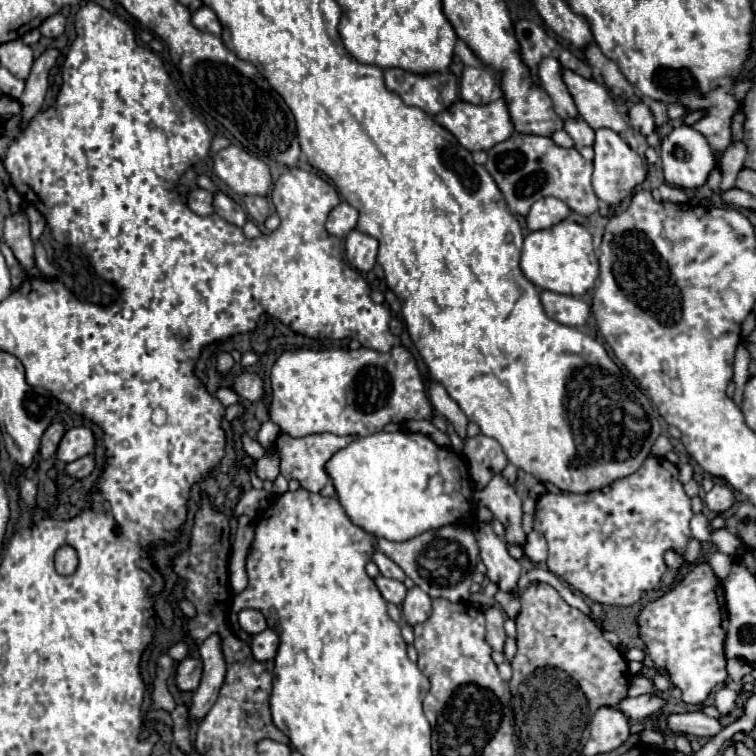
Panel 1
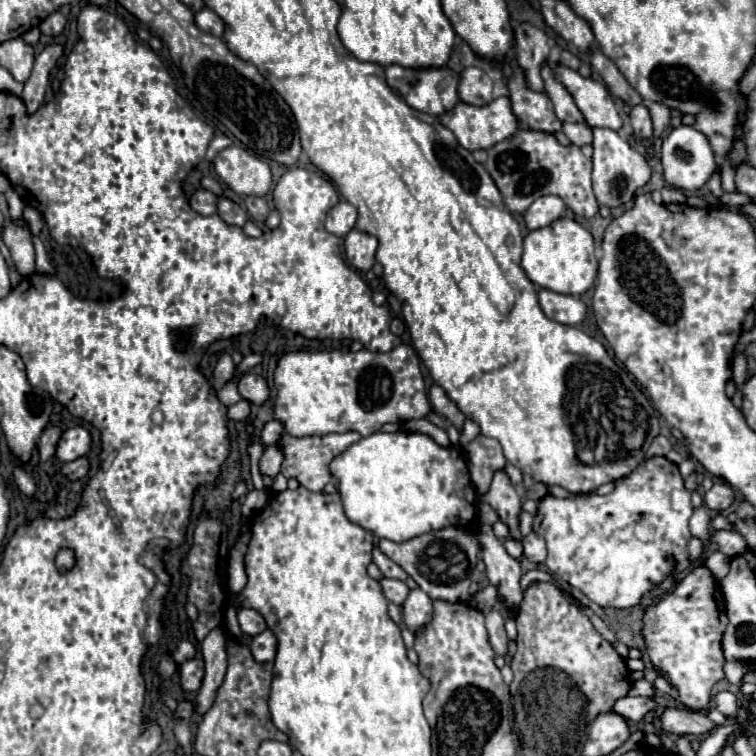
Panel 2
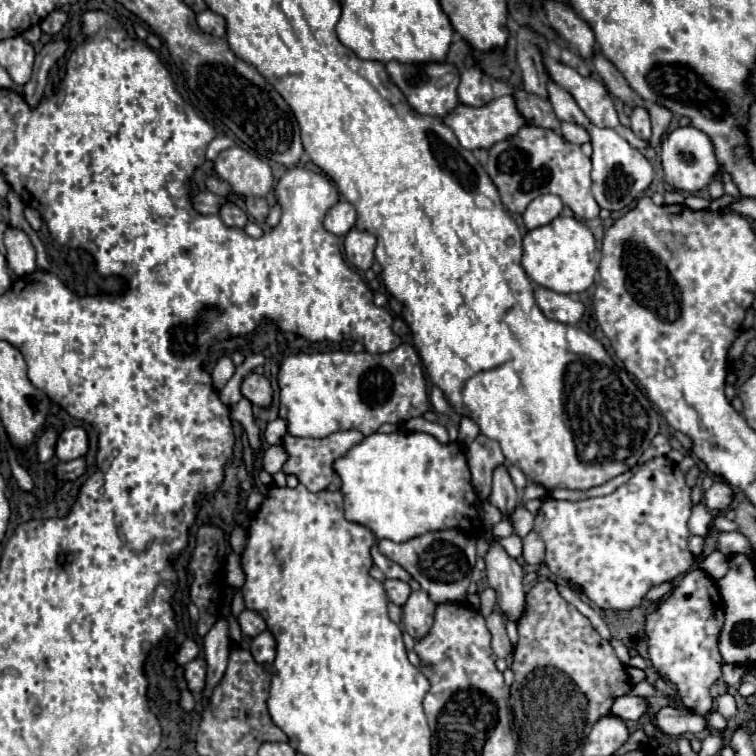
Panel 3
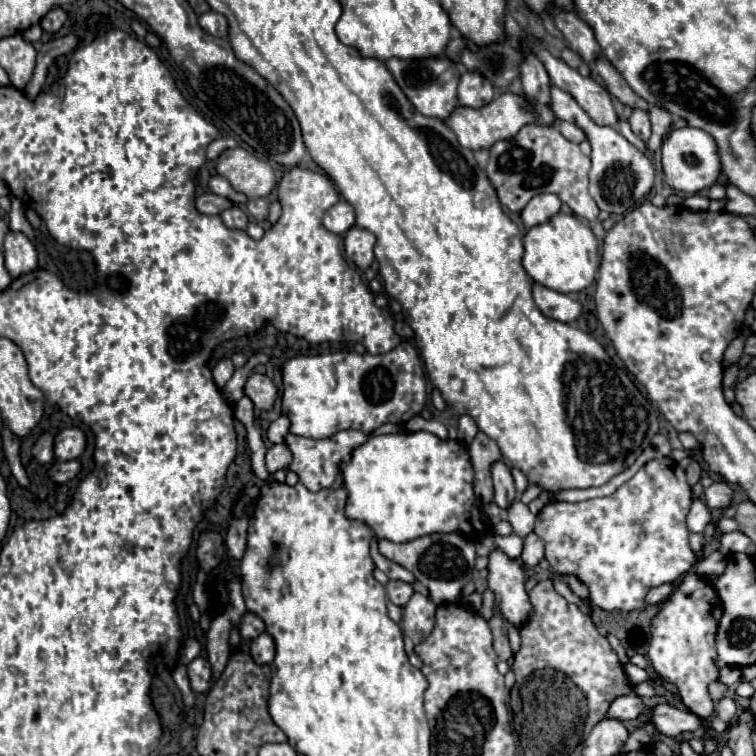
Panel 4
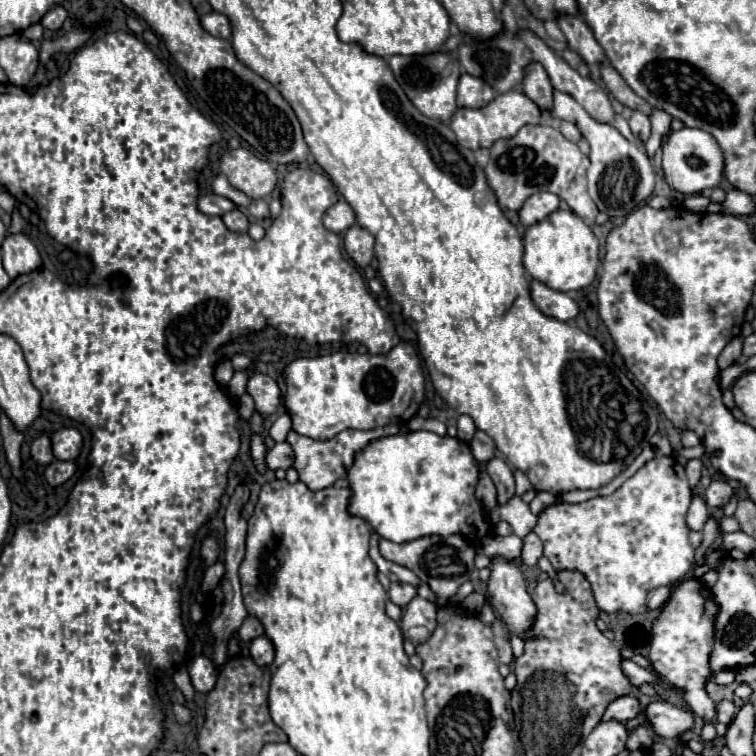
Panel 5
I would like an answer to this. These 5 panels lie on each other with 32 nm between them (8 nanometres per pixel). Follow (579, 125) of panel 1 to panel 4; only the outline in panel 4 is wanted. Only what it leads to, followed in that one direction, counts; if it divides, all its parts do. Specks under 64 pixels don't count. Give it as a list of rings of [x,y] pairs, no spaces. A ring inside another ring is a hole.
[[[560,122],[560,132],[562,132],[564,138],[568,138],[568,140],[572,140],[576,144],[582,142],[582,140],[586,140],[584,132],[576,124],[572,124],[572,122]]]

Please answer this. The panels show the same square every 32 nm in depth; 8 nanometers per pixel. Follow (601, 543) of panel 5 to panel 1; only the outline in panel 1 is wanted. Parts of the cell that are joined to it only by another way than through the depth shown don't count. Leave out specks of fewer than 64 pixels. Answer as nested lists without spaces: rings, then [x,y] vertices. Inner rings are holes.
[[[648,456],[648,460],[632,474],[622,480],[616,480],[609,492],[588,492],[588,494],[544,494],[536,506],[534,530],[540,532],[548,542],[548,570],[556,574],[562,582],[580,590],[590,600],[602,606],[632,606],[640,600],[646,590],[654,590],[664,572],[668,570],[664,562],[664,552],[674,550],[684,556],[690,534],[690,518],[694,516],[690,508],[690,498],[682,488],[678,478],[676,464],[666,458]],[[596,540],[612,543],[616,548],[616,556],[580,556],[585,548],[592,548]]]

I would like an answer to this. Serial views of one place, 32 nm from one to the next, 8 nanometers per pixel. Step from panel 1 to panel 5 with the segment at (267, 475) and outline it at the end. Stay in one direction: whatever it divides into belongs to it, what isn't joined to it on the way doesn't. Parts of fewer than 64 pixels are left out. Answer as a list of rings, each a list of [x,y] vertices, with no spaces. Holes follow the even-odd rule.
[[[280,442],[276,444],[268,456],[266,456],[266,462],[272,470],[278,470],[278,468],[288,468],[292,462],[294,462],[294,452],[292,452],[292,446],[288,442]]]

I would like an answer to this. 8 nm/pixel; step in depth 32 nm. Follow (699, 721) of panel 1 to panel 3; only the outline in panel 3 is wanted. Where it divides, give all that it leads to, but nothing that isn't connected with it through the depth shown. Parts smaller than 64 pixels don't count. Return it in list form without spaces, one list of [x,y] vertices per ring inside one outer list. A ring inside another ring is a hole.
[[[664,706],[658,710],[656,714],[656,726],[668,734],[668,736],[682,736],[686,732],[700,732],[708,726],[704,716],[694,714],[688,708],[672,708],[672,706]]]

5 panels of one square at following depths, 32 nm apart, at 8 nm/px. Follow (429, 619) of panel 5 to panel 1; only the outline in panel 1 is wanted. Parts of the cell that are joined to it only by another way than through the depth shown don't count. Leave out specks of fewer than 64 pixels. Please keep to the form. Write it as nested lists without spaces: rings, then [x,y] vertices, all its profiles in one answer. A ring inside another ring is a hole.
[[[414,586],[412,590],[408,590],[408,596],[406,596],[404,604],[402,604],[402,614],[404,614],[404,620],[410,626],[422,624],[432,614],[430,596],[424,590],[420,590],[418,586]]]

